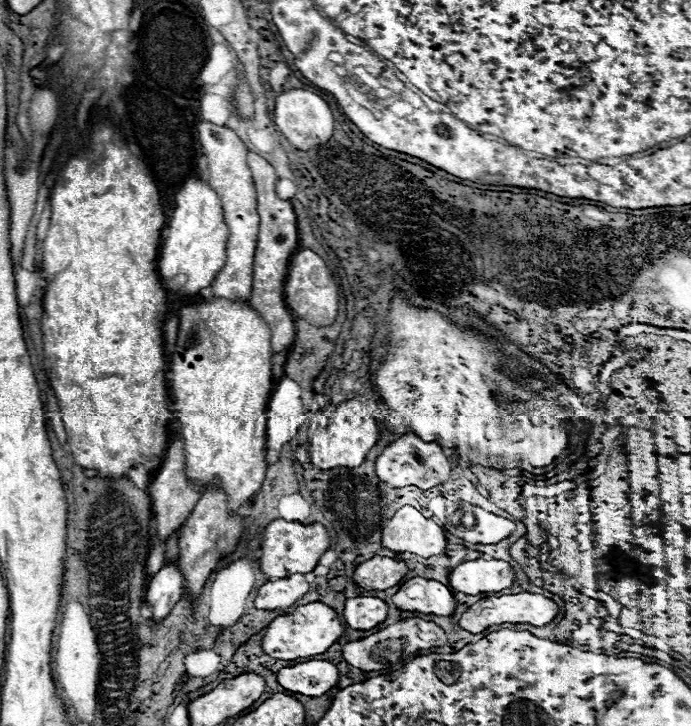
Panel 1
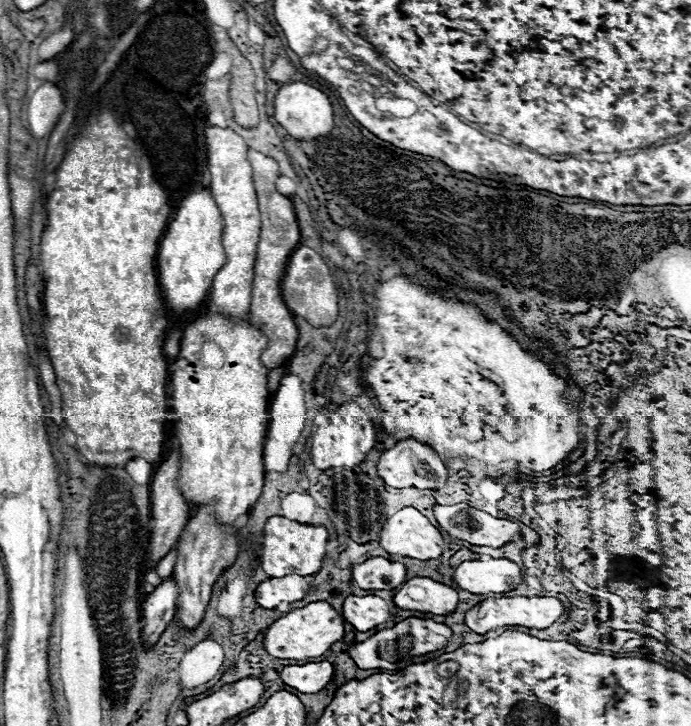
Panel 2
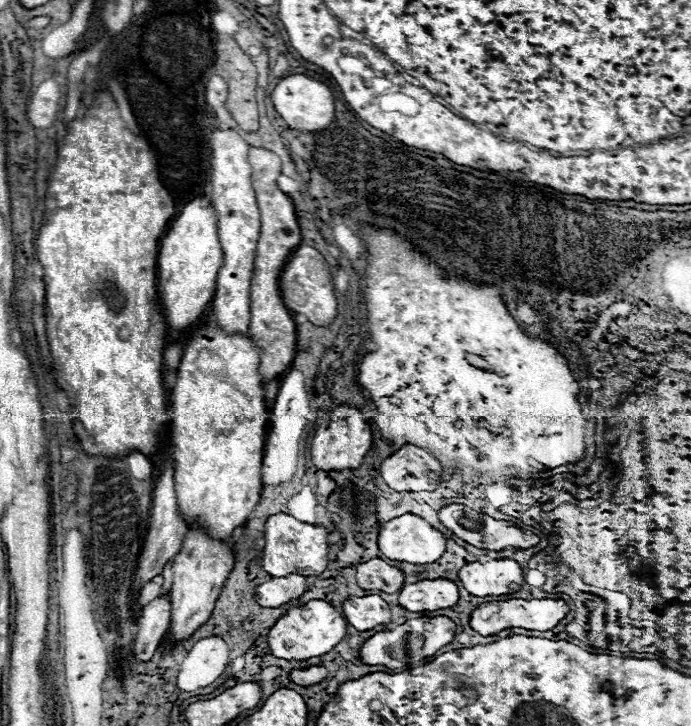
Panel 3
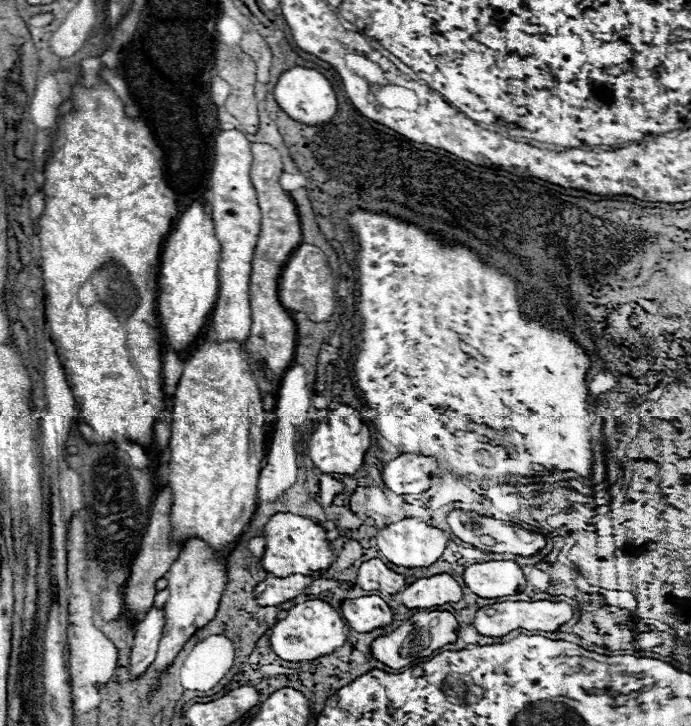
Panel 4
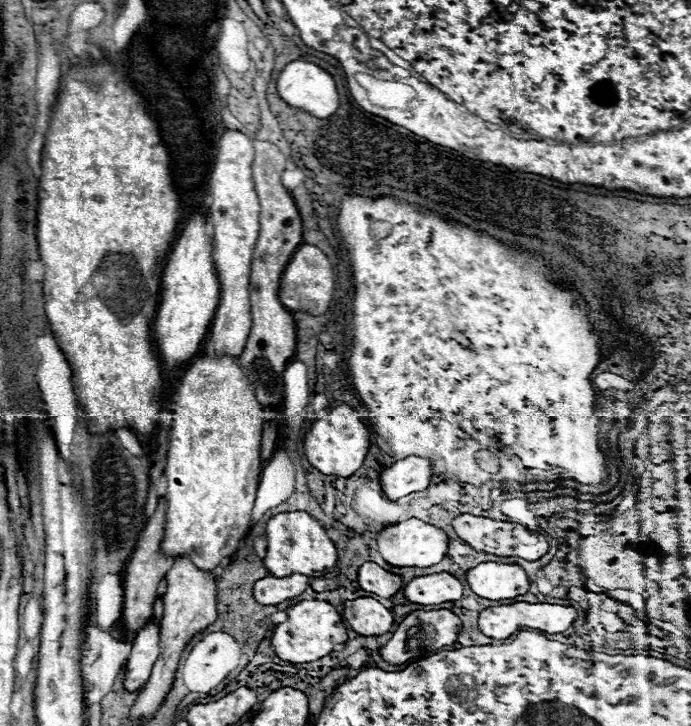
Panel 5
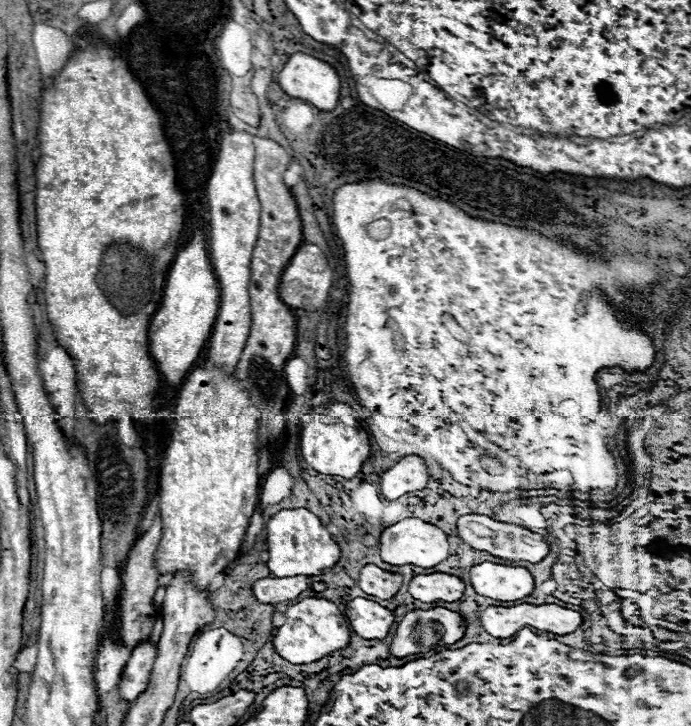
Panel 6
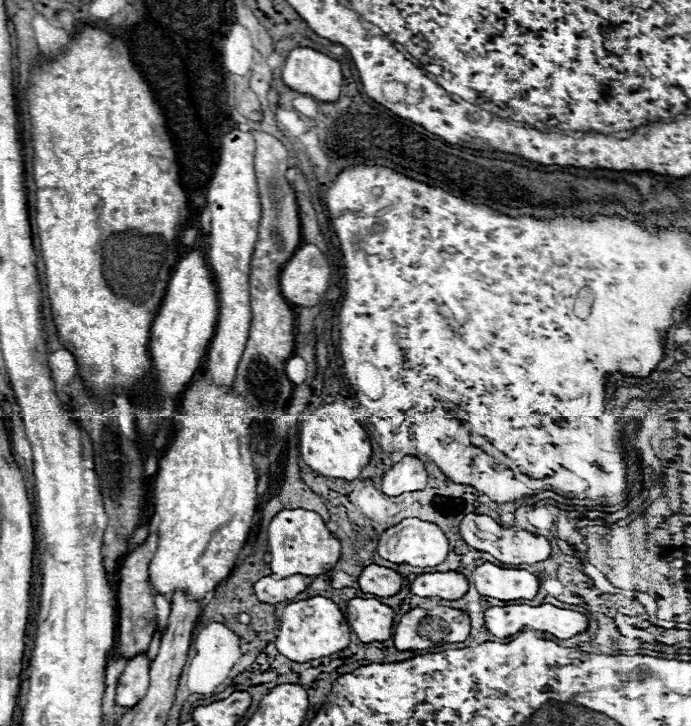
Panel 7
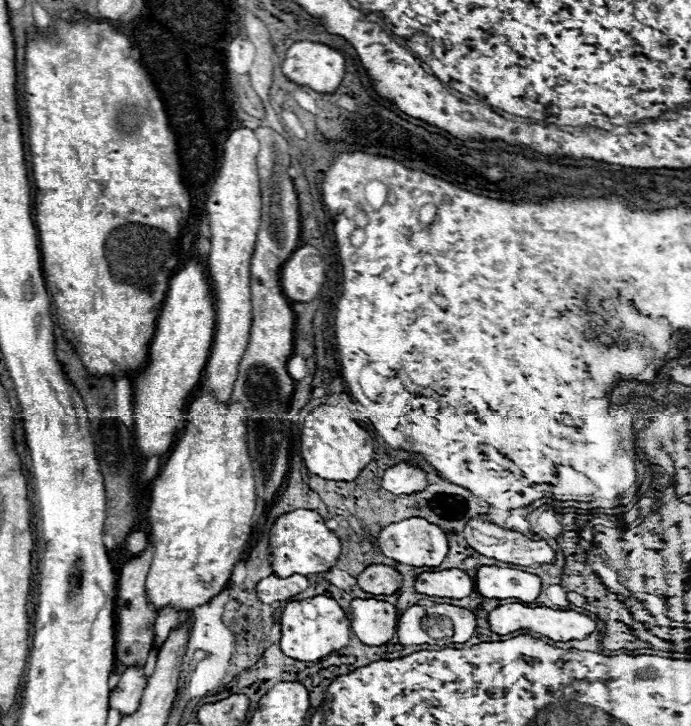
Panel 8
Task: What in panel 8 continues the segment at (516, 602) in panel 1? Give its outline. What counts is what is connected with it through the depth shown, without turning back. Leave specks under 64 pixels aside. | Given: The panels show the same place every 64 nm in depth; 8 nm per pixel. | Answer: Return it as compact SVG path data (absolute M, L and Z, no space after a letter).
M504 604L504 606L498 606L496 610L492 610L488 614L488 622L490 622L490 628L492 632L504 636L504 634L510 634L510 632L516 632L516 630L530 630L530 632L538 632L554 642L570 642L570 640L584 640L588 638L594 630L598 630L596 622L584 614L578 614L574 610L552 610L548 606L536 606L536 608L530 608L526 604Z

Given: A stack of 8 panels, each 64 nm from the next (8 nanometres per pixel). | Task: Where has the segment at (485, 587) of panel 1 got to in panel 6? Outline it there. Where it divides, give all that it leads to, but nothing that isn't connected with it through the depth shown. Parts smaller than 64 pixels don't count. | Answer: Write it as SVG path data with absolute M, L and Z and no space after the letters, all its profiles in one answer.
M482 562L470 568L470 582L476 594L500 602L520 600L534 592L532 574L520 566Z

